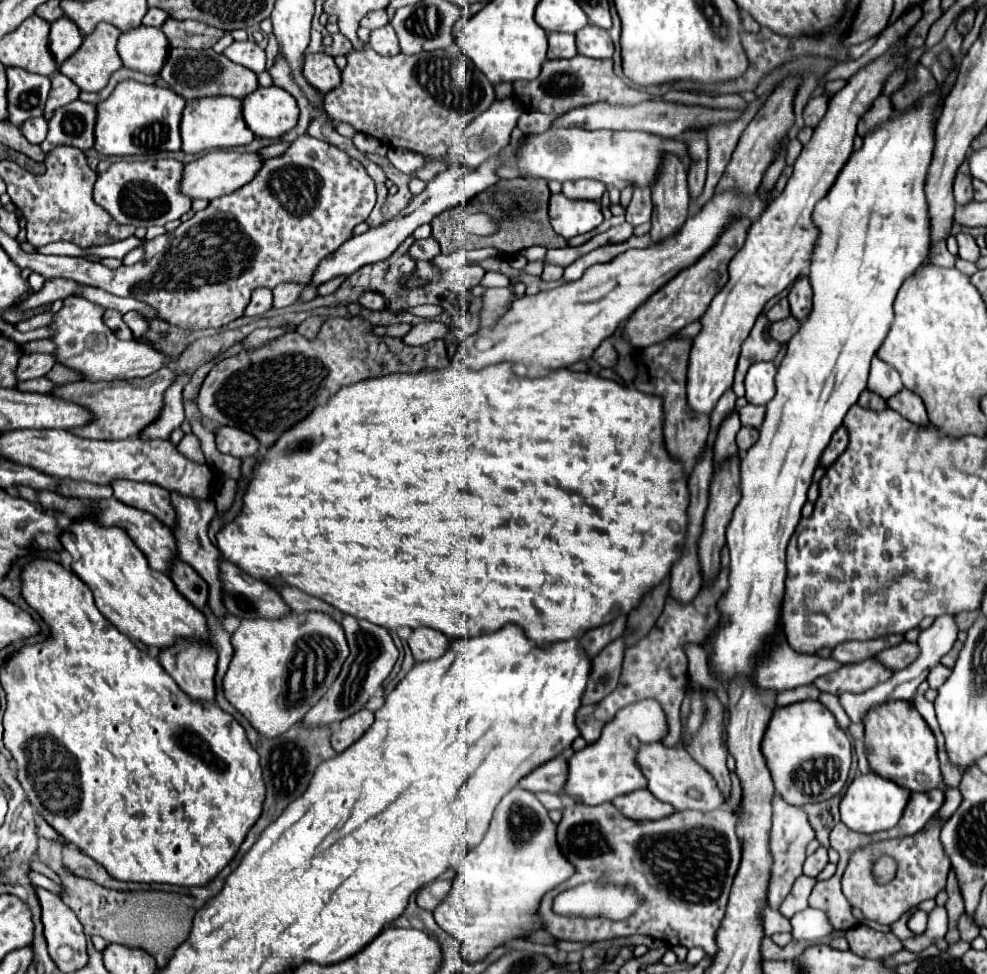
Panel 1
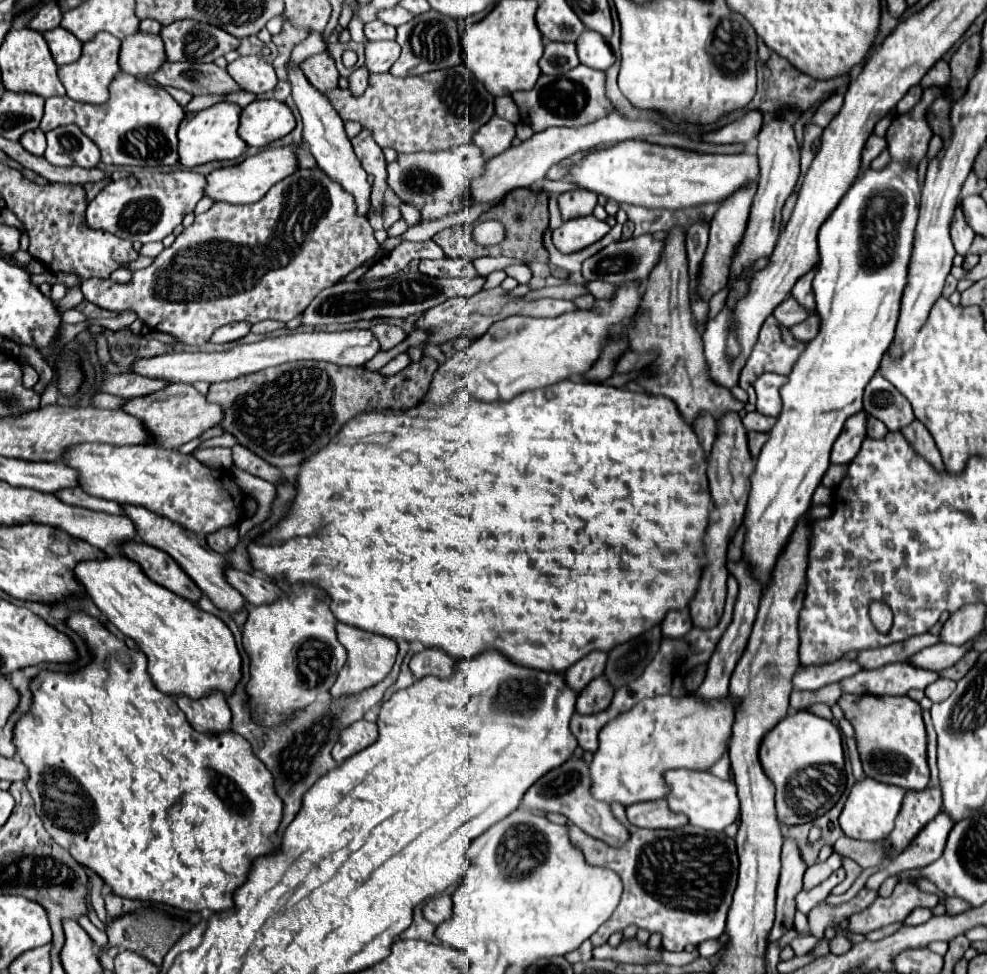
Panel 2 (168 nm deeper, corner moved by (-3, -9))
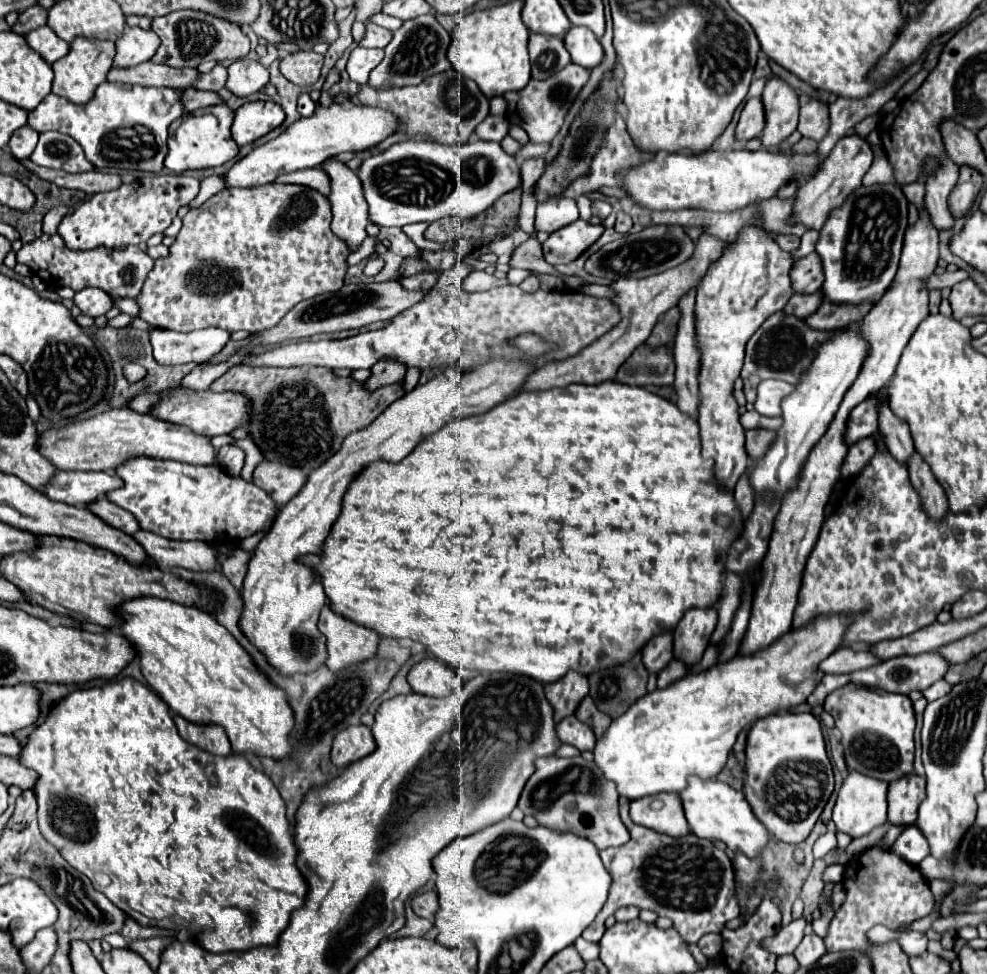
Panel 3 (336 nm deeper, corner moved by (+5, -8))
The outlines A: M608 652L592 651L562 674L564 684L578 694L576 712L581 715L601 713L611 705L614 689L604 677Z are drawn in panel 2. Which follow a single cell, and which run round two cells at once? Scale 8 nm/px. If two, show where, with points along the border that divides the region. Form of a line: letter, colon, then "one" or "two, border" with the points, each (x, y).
A: two, border (603, 676), (601, 675), (592, 680), (578, 694)

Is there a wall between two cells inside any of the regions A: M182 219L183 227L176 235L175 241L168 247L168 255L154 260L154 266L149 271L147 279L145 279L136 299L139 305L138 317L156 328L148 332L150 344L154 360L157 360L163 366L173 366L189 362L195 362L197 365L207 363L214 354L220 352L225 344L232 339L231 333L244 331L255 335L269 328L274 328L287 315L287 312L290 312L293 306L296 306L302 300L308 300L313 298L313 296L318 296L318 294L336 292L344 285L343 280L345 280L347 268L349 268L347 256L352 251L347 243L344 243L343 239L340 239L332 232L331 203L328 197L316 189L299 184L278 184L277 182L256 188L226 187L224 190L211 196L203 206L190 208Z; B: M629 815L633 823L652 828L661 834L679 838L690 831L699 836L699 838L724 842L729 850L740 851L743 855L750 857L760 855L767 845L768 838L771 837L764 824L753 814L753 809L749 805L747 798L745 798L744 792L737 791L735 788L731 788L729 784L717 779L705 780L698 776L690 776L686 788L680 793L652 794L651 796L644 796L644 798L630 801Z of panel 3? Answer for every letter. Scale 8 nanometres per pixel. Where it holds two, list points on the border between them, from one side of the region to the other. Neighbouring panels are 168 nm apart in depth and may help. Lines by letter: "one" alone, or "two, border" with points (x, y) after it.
A: two, border (156, 329), (164, 328), (184, 332), (215, 326), (226, 329), (230, 333)
B: two, border (680, 793), (680, 804), (690, 830)

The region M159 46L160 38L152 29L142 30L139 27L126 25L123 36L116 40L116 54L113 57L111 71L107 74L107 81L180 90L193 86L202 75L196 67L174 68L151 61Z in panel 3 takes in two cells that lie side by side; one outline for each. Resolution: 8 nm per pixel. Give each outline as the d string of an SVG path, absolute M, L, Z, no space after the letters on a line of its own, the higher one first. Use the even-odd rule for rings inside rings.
M126 25L123 36L116 40L116 54L112 67L129 68L151 61L160 46L160 38L152 29Z
M147 61L129 68L111 67L107 81L182 90L193 86L201 75L196 67L174 68Z

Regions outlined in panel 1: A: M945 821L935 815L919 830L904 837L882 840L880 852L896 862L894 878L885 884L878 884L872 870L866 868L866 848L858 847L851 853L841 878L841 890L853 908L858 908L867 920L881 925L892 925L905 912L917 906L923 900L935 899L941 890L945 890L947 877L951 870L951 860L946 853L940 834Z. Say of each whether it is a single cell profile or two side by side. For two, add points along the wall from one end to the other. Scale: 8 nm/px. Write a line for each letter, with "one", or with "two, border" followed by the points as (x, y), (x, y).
A: one

